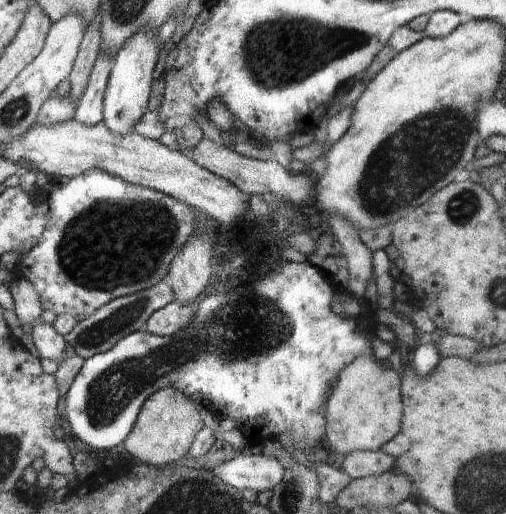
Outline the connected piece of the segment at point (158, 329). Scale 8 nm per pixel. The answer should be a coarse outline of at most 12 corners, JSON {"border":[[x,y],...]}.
{"border":[[179,301],[156,310],[147,333],[176,335],[193,319],[195,306]]}

